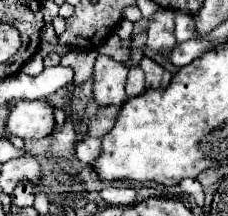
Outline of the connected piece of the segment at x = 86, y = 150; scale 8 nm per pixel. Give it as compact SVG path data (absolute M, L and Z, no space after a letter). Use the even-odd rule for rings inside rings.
M86 137L82 143L76 145L76 157L82 161L82 163L92 163L94 157L98 157L100 153L100 139L98 137Z

